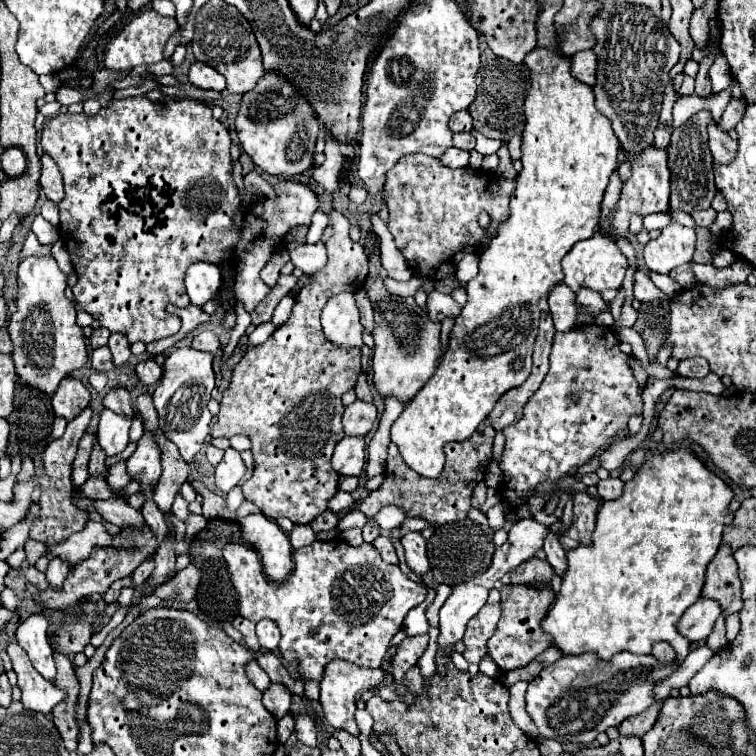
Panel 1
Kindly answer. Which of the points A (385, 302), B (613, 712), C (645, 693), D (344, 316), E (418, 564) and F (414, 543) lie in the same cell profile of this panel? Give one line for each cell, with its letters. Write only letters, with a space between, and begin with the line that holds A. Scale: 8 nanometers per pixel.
A
B C
D
E F

